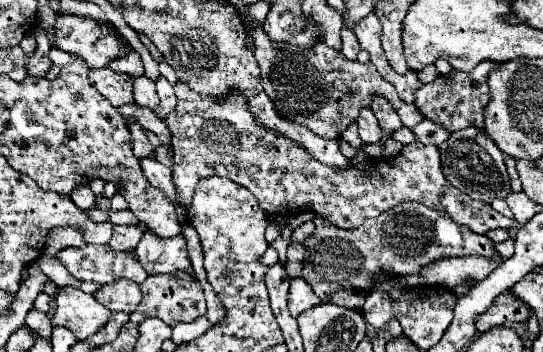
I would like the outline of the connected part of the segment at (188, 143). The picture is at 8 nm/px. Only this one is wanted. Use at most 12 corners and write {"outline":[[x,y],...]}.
{"outline":[[174,87],[176,201],[220,175],[266,215],[342,229],[418,201],[484,235],[516,229],[454,189],[436,145],[334,171],[222,103]]}

